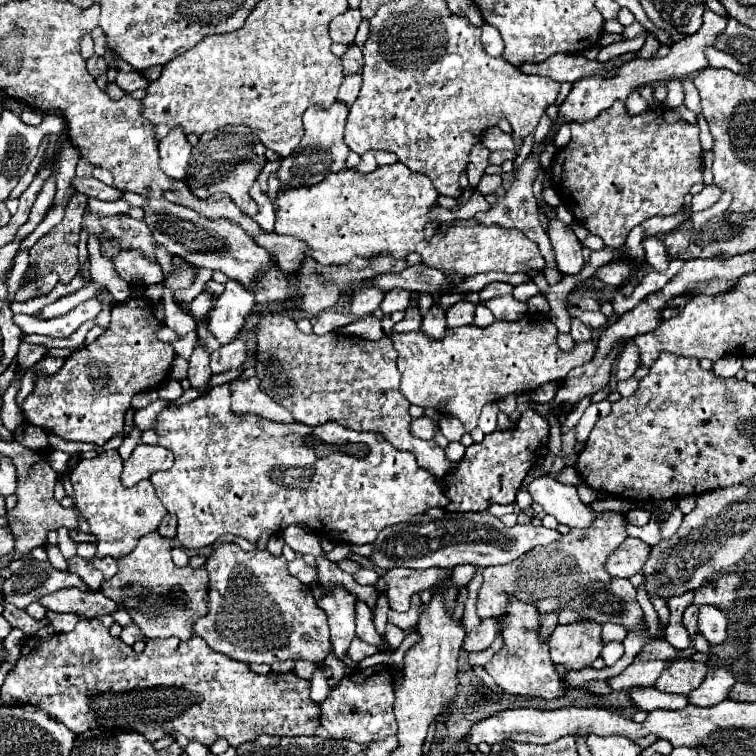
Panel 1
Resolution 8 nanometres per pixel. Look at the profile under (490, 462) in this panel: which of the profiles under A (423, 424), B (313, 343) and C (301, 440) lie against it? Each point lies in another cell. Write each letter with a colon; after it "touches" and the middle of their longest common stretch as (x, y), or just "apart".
A: apart
B: touches (450, 473)
C: touches (445, 495)

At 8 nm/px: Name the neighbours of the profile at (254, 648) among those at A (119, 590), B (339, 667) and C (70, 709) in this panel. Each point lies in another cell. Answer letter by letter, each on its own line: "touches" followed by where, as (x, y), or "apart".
A: touches (207, 600)
B: touches (326, 656)
C: touches (220, 652)

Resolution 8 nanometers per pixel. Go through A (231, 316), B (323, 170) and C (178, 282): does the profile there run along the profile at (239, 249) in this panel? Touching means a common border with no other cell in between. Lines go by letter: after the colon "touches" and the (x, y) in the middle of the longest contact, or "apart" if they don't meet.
A: touches (239, 281)
B: apart
C: touches (190, 265)

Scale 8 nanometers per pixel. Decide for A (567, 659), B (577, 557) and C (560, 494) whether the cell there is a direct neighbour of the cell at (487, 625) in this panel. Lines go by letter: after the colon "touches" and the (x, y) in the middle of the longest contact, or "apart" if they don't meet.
A: apart
B: touches (490, 617)
C: apart

